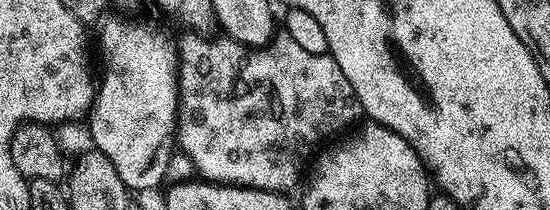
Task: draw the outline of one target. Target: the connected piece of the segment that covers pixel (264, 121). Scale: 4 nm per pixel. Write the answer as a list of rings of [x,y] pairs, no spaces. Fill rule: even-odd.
[[[280,36],[271,43],[270,48],[249,48],[238,42],[223,40],[224,42],[210,42],[208,40],[196,40],[188,51],[182,54],[182,69],[180,72],[180,108],[178,111],[178,146],[188,153],[190,161],[196,165],[196,170],[201,179],[225,186],[248,186],[251,190],[275,190],[277,192],[289,192],[300,182],[300,173],[304,170],[304,161],[313,157],[312,149],[323,138],[344,130],[356,117],[361,117],[360,101],[350,84],[346,80],[342,68],[333,60],[331,54],[311,54],[304,51],[299,44],[294,44],[287,36]]]

